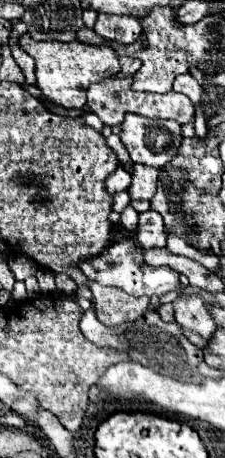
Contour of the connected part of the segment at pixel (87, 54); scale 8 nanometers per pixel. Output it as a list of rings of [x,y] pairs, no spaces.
[[[29,33],[21,35],[19,43],[35,59],[37,87],[41,89],[41,93],[49,101],[65,109],[81,109],[85,105],[87,87],[101,79],[113,77],[121,69],[117,53],[107,45],[85,45],[81,41],[35,41]]]

